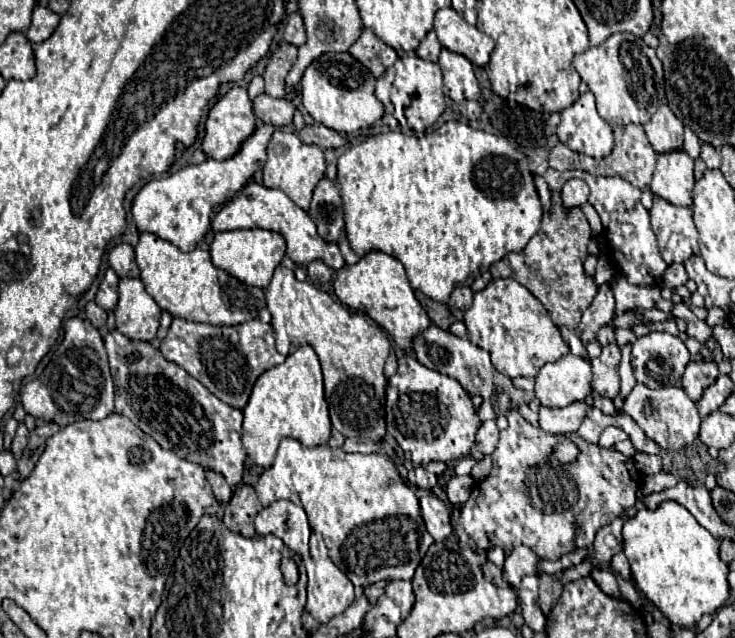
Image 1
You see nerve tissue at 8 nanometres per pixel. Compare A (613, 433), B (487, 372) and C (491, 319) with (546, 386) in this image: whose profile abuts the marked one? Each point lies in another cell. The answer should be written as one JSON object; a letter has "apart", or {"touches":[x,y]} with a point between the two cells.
{"A":"apart","B":"apart","C":{"touches":[550,362]}}

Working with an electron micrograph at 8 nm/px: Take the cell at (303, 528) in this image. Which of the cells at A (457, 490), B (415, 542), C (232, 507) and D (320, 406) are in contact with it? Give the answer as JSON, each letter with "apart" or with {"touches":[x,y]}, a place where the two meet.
{"A":"apart","B":{"touches":[278,499]},"C":{"touches":[254,520]},"D":"apart"}

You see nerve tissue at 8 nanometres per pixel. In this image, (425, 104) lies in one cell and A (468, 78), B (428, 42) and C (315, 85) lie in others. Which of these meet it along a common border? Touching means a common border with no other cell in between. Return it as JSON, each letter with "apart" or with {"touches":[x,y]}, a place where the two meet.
{"A":{"touches":[442,81]},"B":{"touches":[424,59]},"C":{"touches":[376,96]}}

